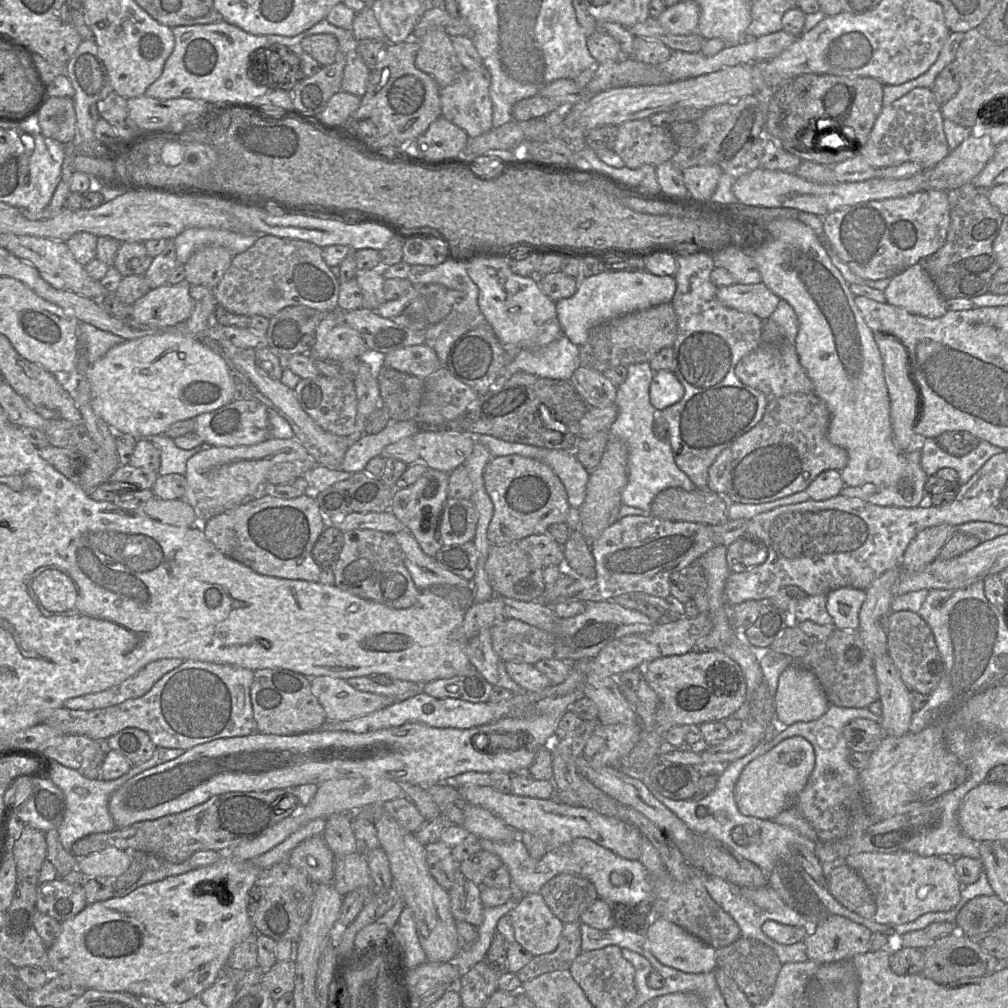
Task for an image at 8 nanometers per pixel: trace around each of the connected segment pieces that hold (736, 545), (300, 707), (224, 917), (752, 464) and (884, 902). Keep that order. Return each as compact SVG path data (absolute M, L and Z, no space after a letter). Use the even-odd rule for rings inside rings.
M744 533L728 545L726 561L731 572L743 573L765 562L767 548L754 536Z
M283 668L254 671L250 695L258 733L296 735L318 730L327 721L324 708L311 692L311 678Z
M221 853L220 859L212 865L195 868L177 876L143 885L126 896L88 904L80 913L61 922L61 933L48 948L49 973L68 976L87 990L127 993L145 1001L157 1002L169 1007L177 1007L194 997L198 997L203 991L211 987L222 974L222 969L227 964L231 951L249 935L256 932L249 917L249 891L262 871L252 865L251 861L237 861L228 853Z
M795 393L771 399L760 422L730 447L732 465L724 498L729 503L772 502L804 491L822 472L843 470L848 454L829 441L829 422L829 410L815 394Z
M910 851L895 853L864 852L850 855L844 863L864 880L876 902L876 923L895 926L916 920L929 912L953 909L961 899L962 884L952 859L923 857Z

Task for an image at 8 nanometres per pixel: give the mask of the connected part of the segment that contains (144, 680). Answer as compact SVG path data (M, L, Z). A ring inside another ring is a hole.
M181 658L152 661L136 674L106 690L66 700L63 707L74 710L95 710L120 704L128 699L145 695L166 673L184 662Z

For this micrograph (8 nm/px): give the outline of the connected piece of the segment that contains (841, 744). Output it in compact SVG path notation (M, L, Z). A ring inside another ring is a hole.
M830 705L826 713L819 719L809 722L797 722L789 726L781 725L777 728L779 739L788 739L792 737L802 737L807 740L813 747L815 753L815 765L809 777L810 781L815 781L829 771L837 772L843 779L843 782L850 791L857 791L857 781L859 782L859 772L848 762L850 753L845 738L844 728L853 719L866 718L880 724L881 718L866 708L845 708ZM786 728L786 729L785 729Z

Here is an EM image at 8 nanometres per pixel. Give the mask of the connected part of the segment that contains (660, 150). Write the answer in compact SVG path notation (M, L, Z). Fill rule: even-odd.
M648 118L626 121L617 128L613 151L630 169L644 164L656 167L670 161L678 149L668 129L652 125Z

